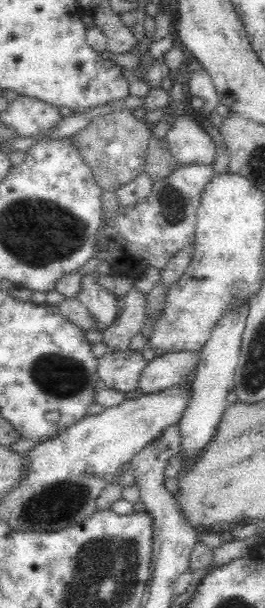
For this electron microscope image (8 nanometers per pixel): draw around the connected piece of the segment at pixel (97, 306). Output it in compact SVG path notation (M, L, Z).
M91 273L82 276L82 289L73 297L79 299L97 319L101 334L117 318L118 297L105 289Z

